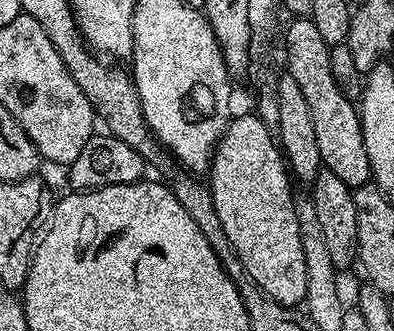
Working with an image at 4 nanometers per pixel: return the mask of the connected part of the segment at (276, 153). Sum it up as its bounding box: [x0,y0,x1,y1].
[207,112,307,307]

